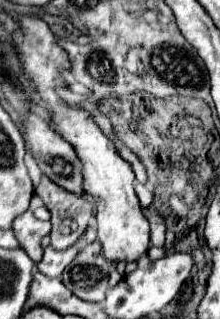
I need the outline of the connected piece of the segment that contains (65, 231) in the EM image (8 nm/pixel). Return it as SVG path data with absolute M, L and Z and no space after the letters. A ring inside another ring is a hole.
M41 176L41 182L35 188L37 196L45 202L51 212L51 246L55 250L65 250L85 232L91 216L89 198L69 194L47 176Z

